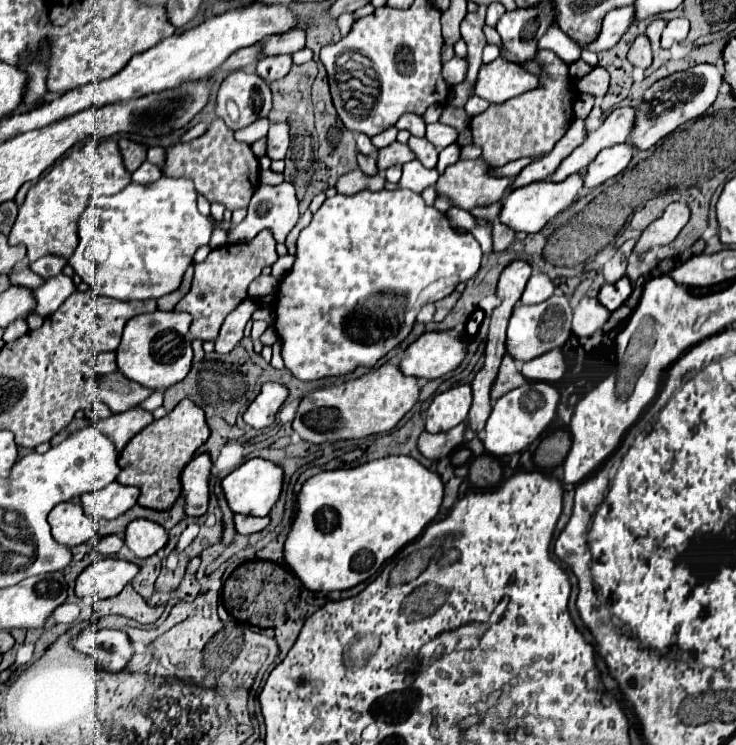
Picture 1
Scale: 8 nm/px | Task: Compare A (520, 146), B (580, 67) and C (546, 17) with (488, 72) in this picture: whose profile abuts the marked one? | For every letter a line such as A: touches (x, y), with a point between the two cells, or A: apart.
A: touches (524, 92)
B: apart
C: touches (511, 61)

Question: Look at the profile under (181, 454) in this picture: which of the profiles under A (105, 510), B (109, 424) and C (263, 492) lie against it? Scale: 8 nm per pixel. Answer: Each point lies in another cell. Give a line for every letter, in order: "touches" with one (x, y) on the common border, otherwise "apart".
A: touches (130, 486)
B: touches (135, 434)
C: apart

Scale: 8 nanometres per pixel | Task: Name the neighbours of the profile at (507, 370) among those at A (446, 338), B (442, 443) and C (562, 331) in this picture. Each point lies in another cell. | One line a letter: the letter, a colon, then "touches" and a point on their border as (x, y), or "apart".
A: apart
B: apart
C: touches (512, 358)

